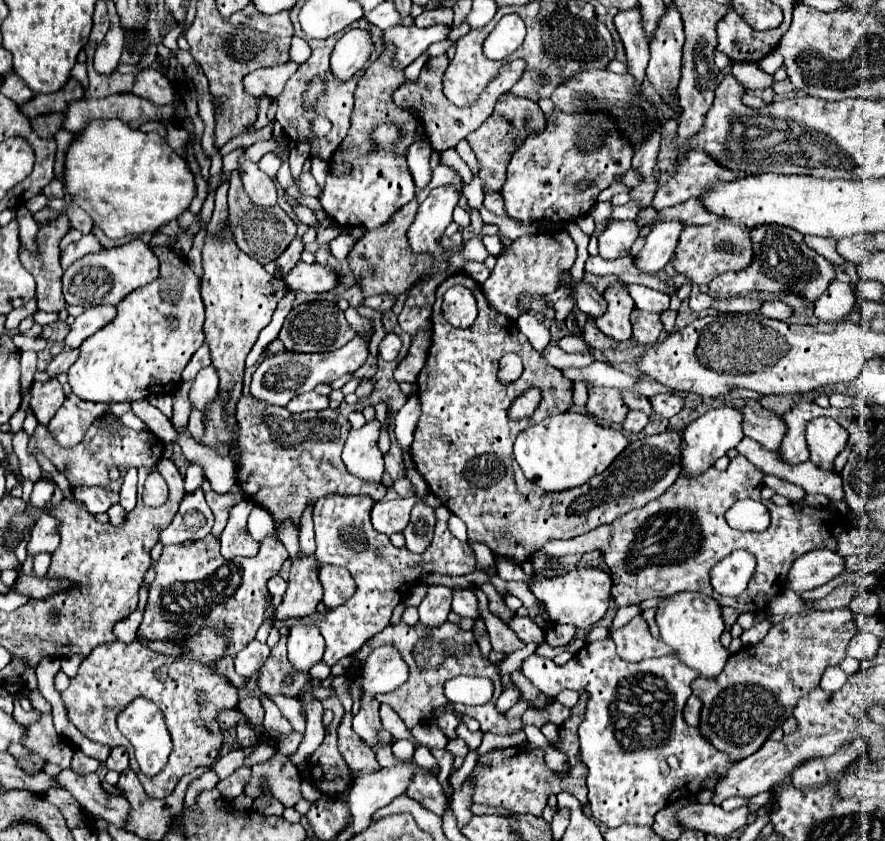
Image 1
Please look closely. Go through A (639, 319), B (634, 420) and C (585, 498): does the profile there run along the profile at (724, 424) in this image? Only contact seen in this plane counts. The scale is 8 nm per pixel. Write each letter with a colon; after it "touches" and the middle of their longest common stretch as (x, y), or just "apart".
A: apart
B: apart
C: touches (679, 454)

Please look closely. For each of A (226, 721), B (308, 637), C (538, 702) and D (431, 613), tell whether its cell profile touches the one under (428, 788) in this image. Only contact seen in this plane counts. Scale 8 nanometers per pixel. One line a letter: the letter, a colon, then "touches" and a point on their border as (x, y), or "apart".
A: apart
B: apart
C: apart
D: apart

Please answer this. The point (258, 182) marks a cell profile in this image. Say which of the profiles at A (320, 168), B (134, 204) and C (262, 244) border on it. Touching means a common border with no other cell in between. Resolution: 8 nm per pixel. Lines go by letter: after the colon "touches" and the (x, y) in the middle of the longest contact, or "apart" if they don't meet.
A: apart
B: apart
C: touches (248, 194)

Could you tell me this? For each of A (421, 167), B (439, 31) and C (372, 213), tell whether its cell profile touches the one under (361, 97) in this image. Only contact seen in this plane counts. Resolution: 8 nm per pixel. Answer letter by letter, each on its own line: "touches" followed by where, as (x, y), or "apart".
A: touches (412, 144)
B: touches (395, 54)
C: touches (373, 146)

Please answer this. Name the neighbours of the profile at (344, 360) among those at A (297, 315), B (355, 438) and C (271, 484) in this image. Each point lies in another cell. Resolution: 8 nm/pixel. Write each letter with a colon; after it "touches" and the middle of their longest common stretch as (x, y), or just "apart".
A: touches (321, 351)
B: apart
C: touches (267, 402)

